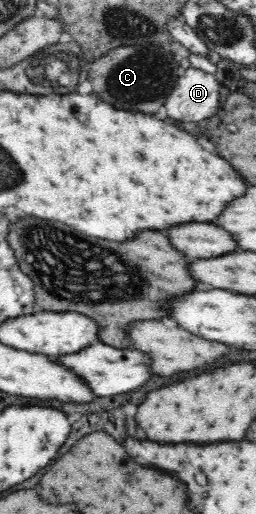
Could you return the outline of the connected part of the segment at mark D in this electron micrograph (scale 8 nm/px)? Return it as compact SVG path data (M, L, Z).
M191 66L171 90L171 96L165 102L165 110L169 116L179 120L197 122L203 118L209 119L220 110L219 92L221 82L215 78L215 74Z

